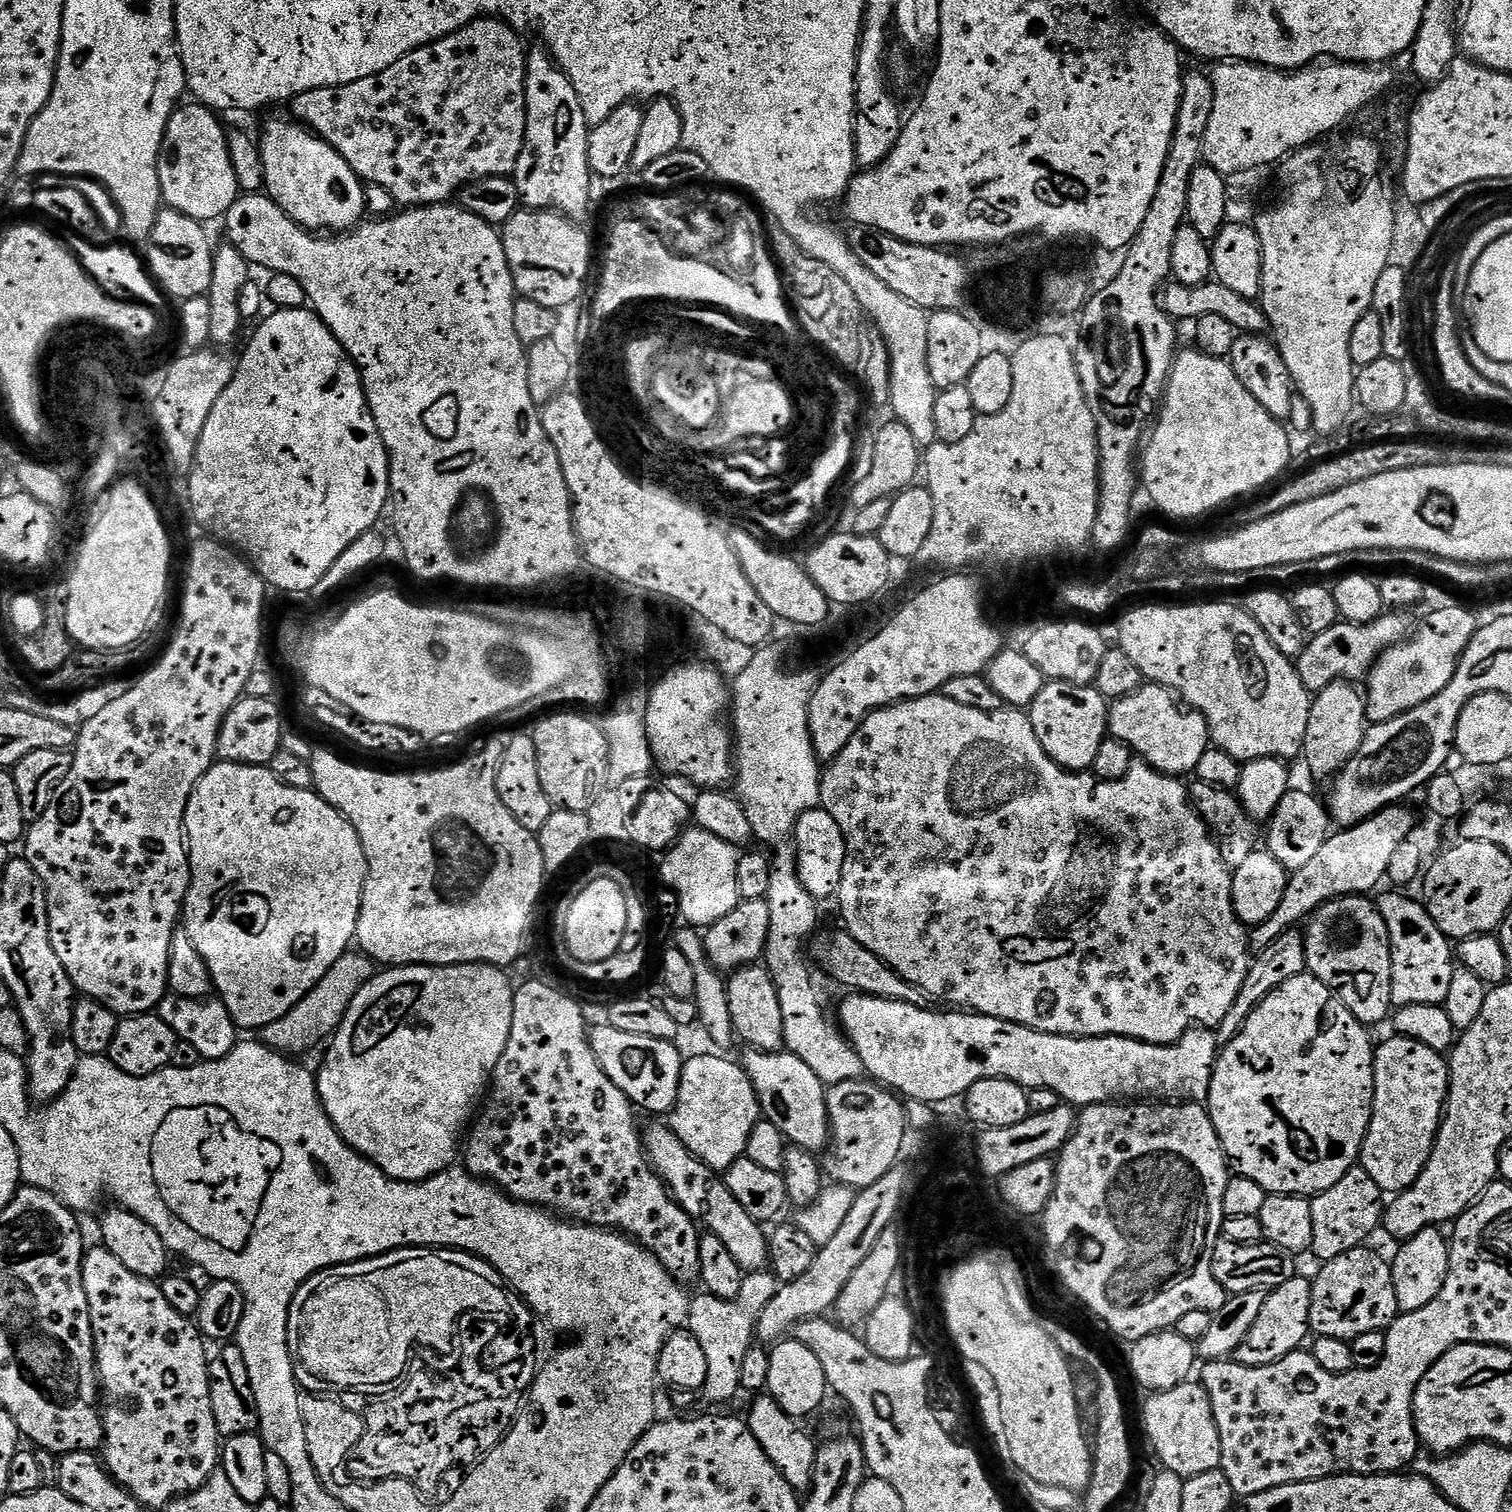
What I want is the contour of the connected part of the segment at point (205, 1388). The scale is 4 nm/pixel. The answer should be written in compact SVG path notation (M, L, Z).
M89 1247L85 1251L82 1278L86 1286L86 1298L90 1302L90 1310L92 1311L92 1333L96 1339L96 1371L102 1381L103 1391L107 1395L109 1392L110 1395L117 1396L120 1400L133 1400L136 1403L136 1408L130 1409L129 1412L105 1411L103 1413L103 1447L108 1448L108 1460L106 1456L107 1470L130 1495L138 1498L138 1502L144 1504L145 1509L167 1509L168 1505L177 1500L179 1496L186 1496L189 1492L198 1490L206 1483L218 1471L218 1465L222 1460L222 1437L218 1426L214 1422L214 1410L210 1402L210 1378L208 1377L210 1356L209 1353L204 1353L205 1337L189 1317L184 1316L178 1310L174 1310L174 1306L170 1306L170 1302L166 1302L164 1289L157 1281L147 1280L138 1274L134 1274L134 1270L128 1270L126 1266L122 1266L122 1262L118 1262L118 1258L114 1258L114 1254L110 1254L110 1250L106 1247Z

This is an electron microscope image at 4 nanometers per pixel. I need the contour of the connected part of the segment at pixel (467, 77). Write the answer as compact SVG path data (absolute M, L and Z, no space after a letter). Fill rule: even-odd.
M481 18L471 20L457 32L443 36L432 44L422 46L410 54L406 54L394 66L374 74L370 78L355 80L333 88L319 88L292 97L291 115L305 128L328 143L342 158L346 158L349 166L355 170L365 185L378 184L394 194L397 205L410 208L423 208L425 204L447 204L470 182L481 180L487 176L512 176L518 166L518 154L522 154L522 146L526 138L526 86L524 73L526 71L526 47L520 41L521 33L506 20L499 18Z

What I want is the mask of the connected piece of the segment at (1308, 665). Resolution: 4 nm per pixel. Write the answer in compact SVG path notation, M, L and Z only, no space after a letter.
M1388 610L1378 619L1365 624L1337 622L1326 630L1315 633L1295 657L1298 678L1302 678L1302 682L1313 694L1320 692L1335 680L1363 681L1371 670L1372 664L1384 653L1384 649L1408 635L1410 623L1408 624L1404 616L1407 615L1403 611Z

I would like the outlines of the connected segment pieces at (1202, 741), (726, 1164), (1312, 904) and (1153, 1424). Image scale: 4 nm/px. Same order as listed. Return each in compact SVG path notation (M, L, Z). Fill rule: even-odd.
M1151 682L1145 683L1137 692L1126 698L1111 701L1108 710L1108 730L1111 739L1126 742L1126 746L1130 746L1133 753L1155 772L1164 772L1177 778L1187 777L1187 772L1188 775L1195 773L1198 758L1202 758L1204 751L1210 747L1208 723L1203 714L1187 706L1181 707L1173 693L1163 688L1161 684Z
M716 1054L720 1056L688 1056L684 1062L684 1069L682 1070L682 1078L680 1079L680 1093L676 1099L676 1107L672 1109L670 1113L670 1127L672 1133L676 1135L681 1142L685 1144L690 1150L690 1154L694 1154L705 1164L707 1168L712 1169L717 1174L723 1174L727 1172L730 1166L734 1166L734 1162L738 1162L747 1153L748 1143L750 1142L750 1136L754 1130L756 1124L759 1124L762 1119L762 1113L760 1111L760 1099L758 1094L754 1090L754 1086L750 1082L748 1073L744 1071L743 1067L739 1063L736 1064L732 1060L727 1060L727 1055Z
M1388 805L1360 824L1351 825L1340 833L1329 835L1326 843L1305 863L1296 868L1288 878L1286 893L1278 910L1262 924L1249 931L1249 945L1255 951L1265 949L1286 929L1299 925L1326 901L1339 896L1371 893L1387 877L1391 855L1408 838L1417 823L1417 817L1405 805Z
M1185 1382L1165 1392L1153 1392L1147 1398L1149 1400L1144 1404L1144 1432L1167 1471L1187 1478L1220 1467L1222 1442L1218 1438L1210 1394L1206 1394L1203 1384Z

